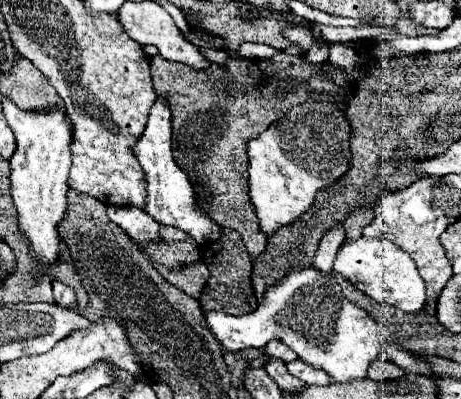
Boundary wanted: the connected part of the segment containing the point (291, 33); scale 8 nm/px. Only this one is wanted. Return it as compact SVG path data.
M299 24L299 28L289 28L289 30L285 30L285 36L287 36L293 44L303 46L303 52L309 52L311 44L315 42L309 24Z

